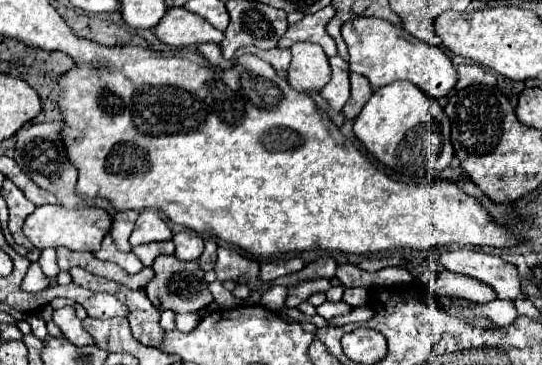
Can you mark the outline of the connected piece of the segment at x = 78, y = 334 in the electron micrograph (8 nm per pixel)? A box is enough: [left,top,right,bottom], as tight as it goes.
[53,307,93,345]

